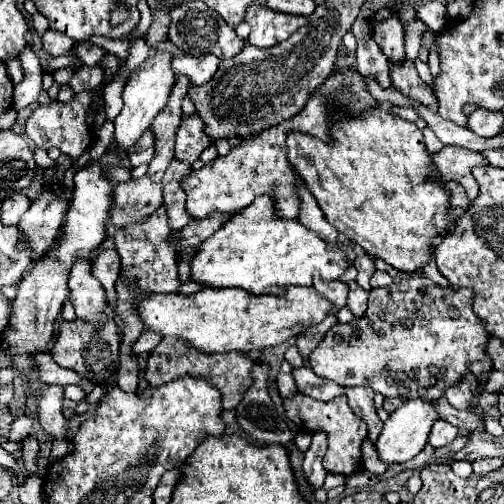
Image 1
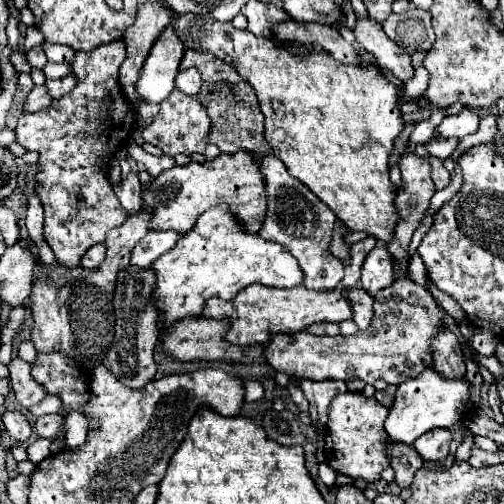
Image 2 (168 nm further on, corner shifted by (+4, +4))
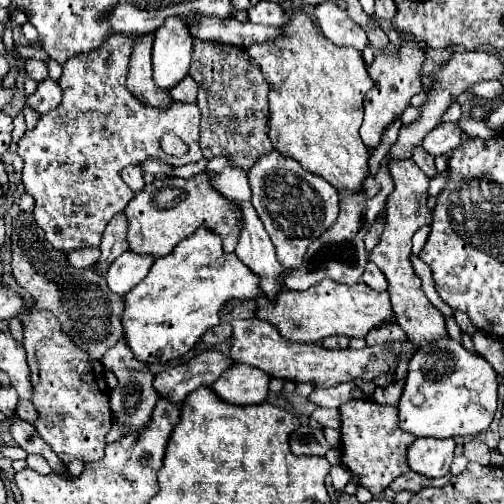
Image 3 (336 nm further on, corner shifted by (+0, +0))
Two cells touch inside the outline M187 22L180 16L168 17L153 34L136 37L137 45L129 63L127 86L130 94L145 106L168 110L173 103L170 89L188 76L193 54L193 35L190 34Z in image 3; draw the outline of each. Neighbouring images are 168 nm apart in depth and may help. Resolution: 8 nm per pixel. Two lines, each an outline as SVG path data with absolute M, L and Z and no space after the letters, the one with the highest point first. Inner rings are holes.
M180 16L168 17L153 32L153 78L158 87L168 92L188 76L191 67L193 35L187 22Z
M153 34L138 35L127 73L127 86L130 94L145 106L157 110L168 110L173 99L169 92L158 87L153 78L151 59Z

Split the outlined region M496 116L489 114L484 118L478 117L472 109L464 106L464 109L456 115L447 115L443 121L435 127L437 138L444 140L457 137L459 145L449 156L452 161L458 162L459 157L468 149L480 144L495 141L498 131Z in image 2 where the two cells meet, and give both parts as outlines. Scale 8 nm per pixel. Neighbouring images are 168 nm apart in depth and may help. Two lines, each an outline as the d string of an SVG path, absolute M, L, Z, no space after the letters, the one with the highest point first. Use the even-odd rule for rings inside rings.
M464 106L460 113L444 117L443 121L435 127L435 133L437 138L444 140L448 140L450 137L462 139L466 135L472 135L479 130L480 119L472 109Z
M489 114L480 120L481 124L479 130L472 135L466 135L466 137L460 139L459 145L449 156L454 163L458 162L459 157L464 152L467 152L468 149L476 147L480 144L486 144L495 141L495 134L498 131L498 122L496 116Z

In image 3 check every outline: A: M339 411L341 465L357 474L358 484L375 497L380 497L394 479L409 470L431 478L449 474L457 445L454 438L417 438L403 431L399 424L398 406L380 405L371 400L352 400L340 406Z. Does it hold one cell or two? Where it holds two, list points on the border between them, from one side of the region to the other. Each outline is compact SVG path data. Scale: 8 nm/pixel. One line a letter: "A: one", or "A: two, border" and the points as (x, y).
A: two, border (416, 438), (407, 445), (406, 449), (406, 462), (409, 469)

